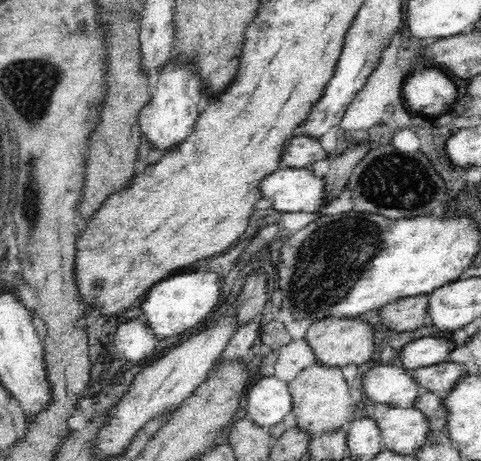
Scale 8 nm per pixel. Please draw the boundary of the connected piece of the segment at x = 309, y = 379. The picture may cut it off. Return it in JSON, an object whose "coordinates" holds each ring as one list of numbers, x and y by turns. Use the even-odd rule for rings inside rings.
{"coordinates":[[316,362,303,368,296,379,289,383,289,390,294,400,293,413,298,417,297,426,312,434,339,428,350,420,354,410,360,405,357,394,346,383,346,378,338,366]]}

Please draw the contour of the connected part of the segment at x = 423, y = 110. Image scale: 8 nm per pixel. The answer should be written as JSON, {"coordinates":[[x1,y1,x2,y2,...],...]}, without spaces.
{"coordinates":[[430,67,416,71,403,85,402,102,410,114,435,118,449,110,456,91,448,75]]}

